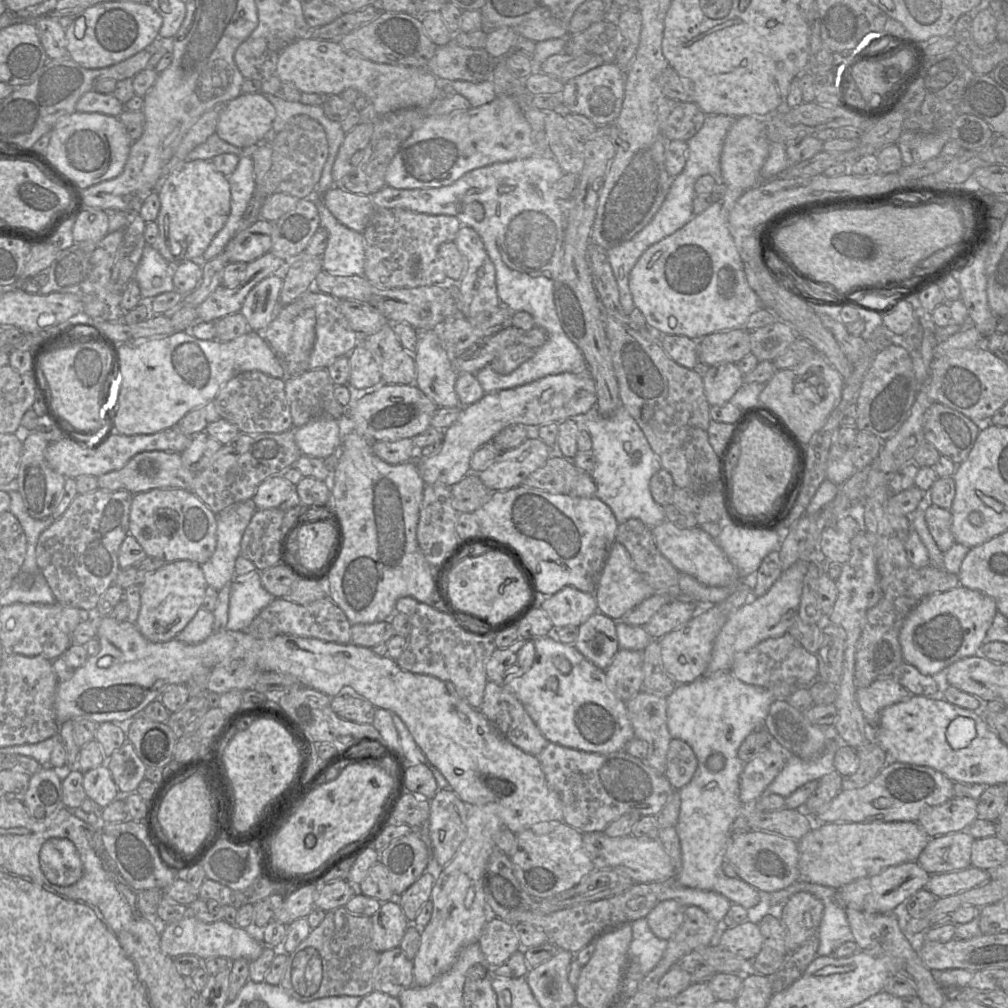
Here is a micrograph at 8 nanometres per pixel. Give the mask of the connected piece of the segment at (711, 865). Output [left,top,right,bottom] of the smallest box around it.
[657,671,854,956]

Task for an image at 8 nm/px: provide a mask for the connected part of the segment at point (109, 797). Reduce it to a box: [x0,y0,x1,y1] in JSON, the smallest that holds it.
[83,765,121,808]

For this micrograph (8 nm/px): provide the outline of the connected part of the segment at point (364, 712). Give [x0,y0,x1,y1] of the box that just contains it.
[331,693,376,724]

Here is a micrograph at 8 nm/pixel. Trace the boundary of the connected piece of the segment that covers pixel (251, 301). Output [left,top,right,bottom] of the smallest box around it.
[240,274,283,337]

